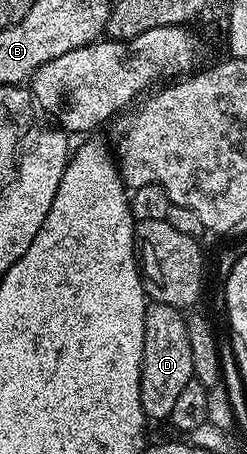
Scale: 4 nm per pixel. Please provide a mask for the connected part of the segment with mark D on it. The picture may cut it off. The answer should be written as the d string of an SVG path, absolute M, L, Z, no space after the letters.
M149 302L144 309L144 352L142 353L142 409L149 420L164 419L171 416L174 405L182 389L190 380L192 362L190 361L190 337L188 320L181 308L165 303Z

